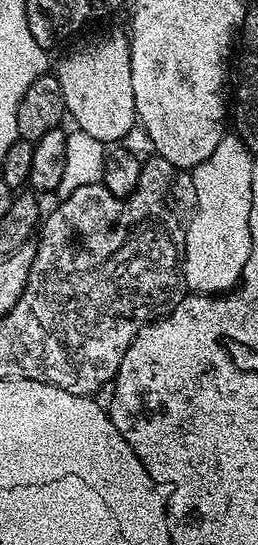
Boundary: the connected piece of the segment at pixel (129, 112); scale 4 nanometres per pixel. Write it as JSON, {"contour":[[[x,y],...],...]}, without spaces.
{"contour":[[[111,33],[108,37],[99,37],[96,41],[91,41],[88,45],[79,45],[75,50],[72,51],[68,57],[63,57],[59,61],[59,70],[57,70],[57,76],[59,82],[61,83],[61,95],[65,99],[65,107],[67,108],[67,113],[76,122],[74,123],[78,129],[85,131],[85,135],[93,135],[93,139],[102,141],[104,143],[110,143],[110,141],[115,141],[111,143],[119,143],[123,136],[130,131],[131,128],[136,128],[137,118],[135,115],[135,100],[133,99],[133,75],[131,74],[131,42],[129,40],[128,34],[123,33]]]}

